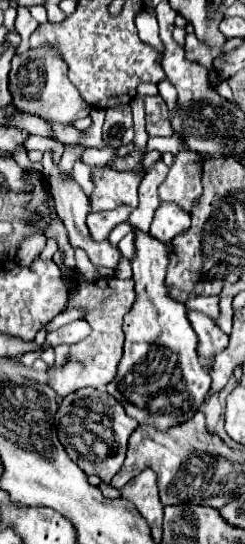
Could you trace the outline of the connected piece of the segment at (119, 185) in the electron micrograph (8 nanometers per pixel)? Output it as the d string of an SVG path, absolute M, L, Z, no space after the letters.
M93 169L94 191L90 197L91 211L101 209L115 209L119 205L129 205L131 209L137 207L137 187L143 175L133 173L119 173L119 171L105 171Z

